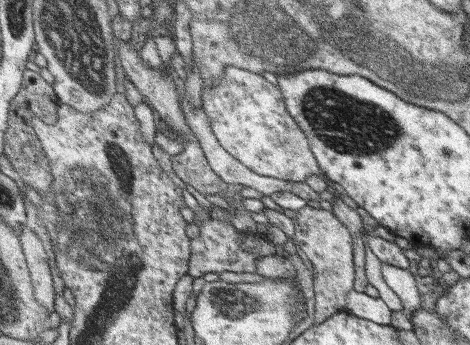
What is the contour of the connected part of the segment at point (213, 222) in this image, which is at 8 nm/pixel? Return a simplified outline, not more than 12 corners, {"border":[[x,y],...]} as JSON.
{"border":[[209,217],[192,239],[190,274],[255,273],[258,254],[227,220]]}

